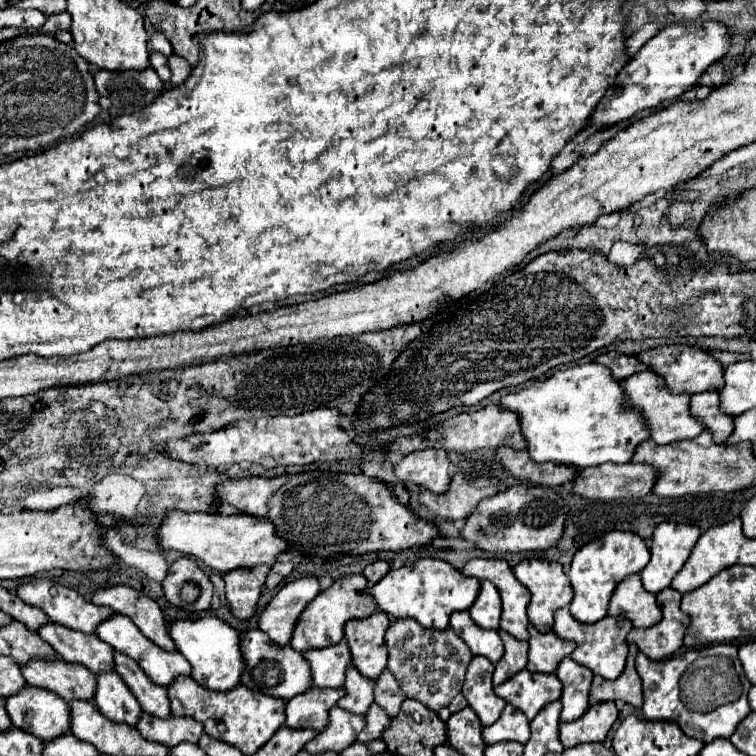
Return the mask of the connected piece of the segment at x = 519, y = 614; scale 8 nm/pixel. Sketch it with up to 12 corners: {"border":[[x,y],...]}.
{"border":[[475,558],[465,576],[491,580],[503,598],[501,630],[527,640],[529,590],[511,566]]}

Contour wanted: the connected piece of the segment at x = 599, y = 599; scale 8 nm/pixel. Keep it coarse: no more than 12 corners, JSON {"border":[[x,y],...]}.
{"border":[[607,532],[569,568],[575,620],[607,616],[615,586],[649,550],[635,532]]}

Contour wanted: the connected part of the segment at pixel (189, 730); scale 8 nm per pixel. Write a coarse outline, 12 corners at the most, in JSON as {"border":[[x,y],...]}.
{"border":[[141,716],[143,738],[173,748],[197,744],[203,734],[193,718]]}

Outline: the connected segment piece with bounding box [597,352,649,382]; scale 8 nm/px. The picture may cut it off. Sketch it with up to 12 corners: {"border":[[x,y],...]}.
{"border":[[607,352],[597,362],[619,382],[649,370],[637,356]]}

